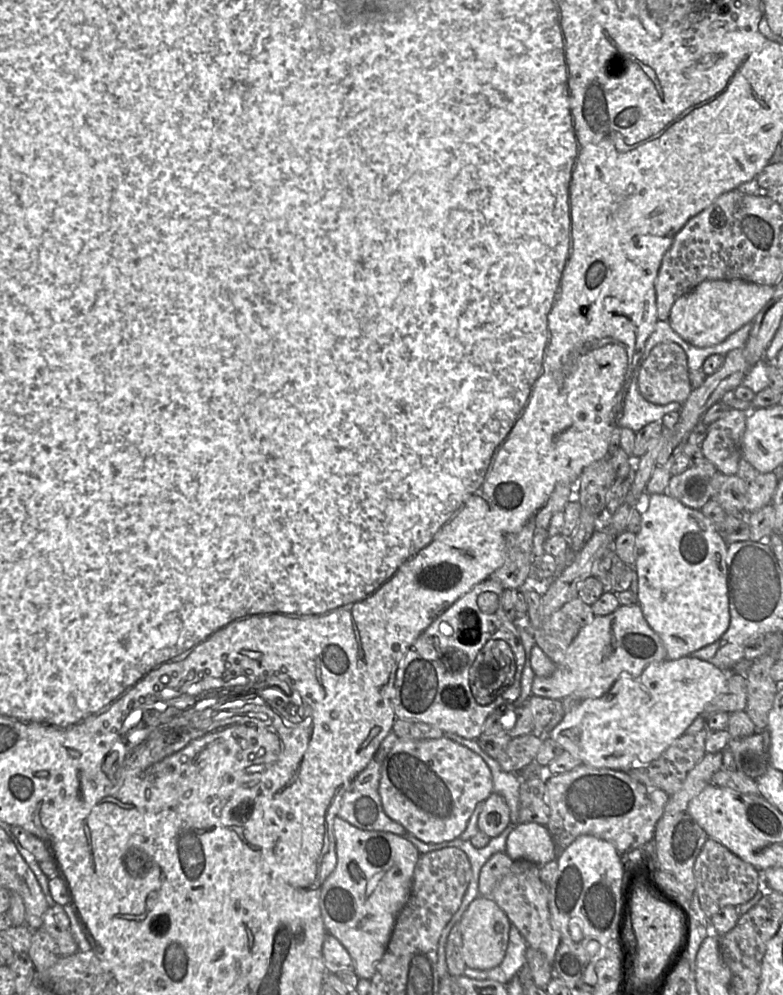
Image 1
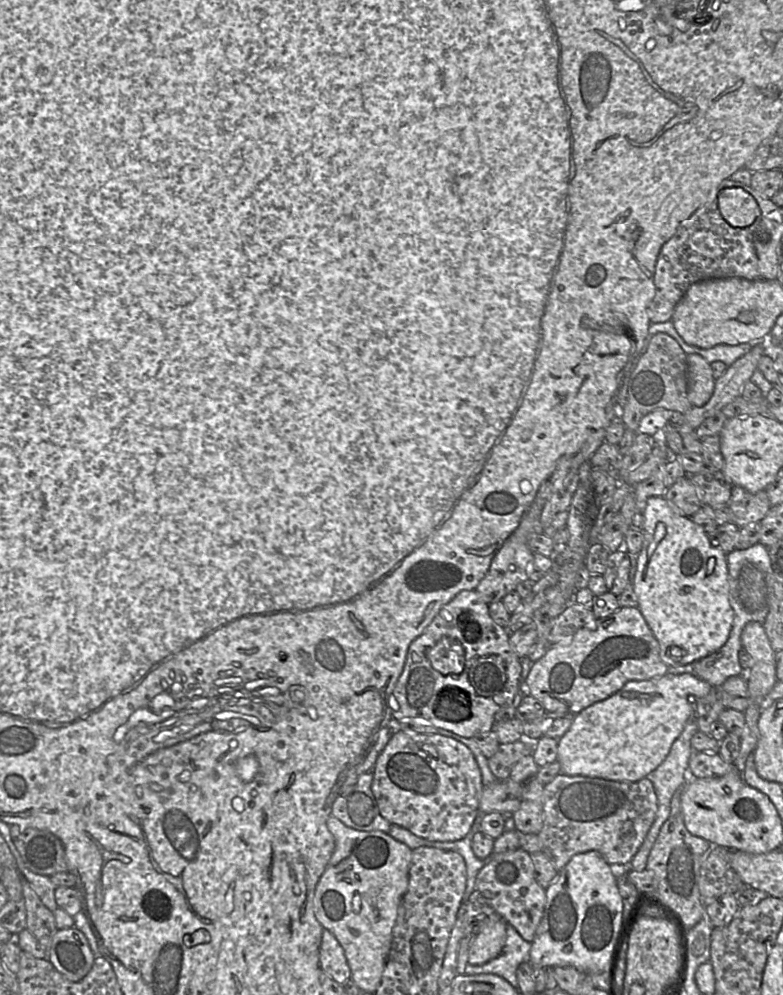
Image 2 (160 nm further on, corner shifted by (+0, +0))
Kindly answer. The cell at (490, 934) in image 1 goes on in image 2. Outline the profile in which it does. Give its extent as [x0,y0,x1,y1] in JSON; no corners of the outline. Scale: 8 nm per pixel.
[468,919,507,965]

